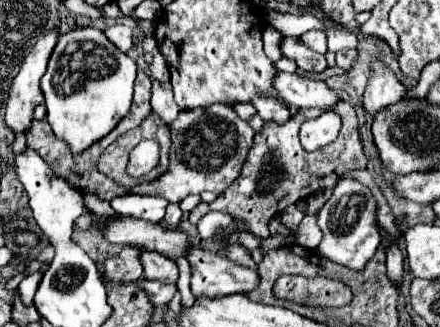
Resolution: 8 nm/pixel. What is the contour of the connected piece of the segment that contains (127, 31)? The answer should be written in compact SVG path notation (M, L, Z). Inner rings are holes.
M112 25L112 27L106 27L104 35L124 53L130 51L132 47L132 29L126 27L126 25Z

